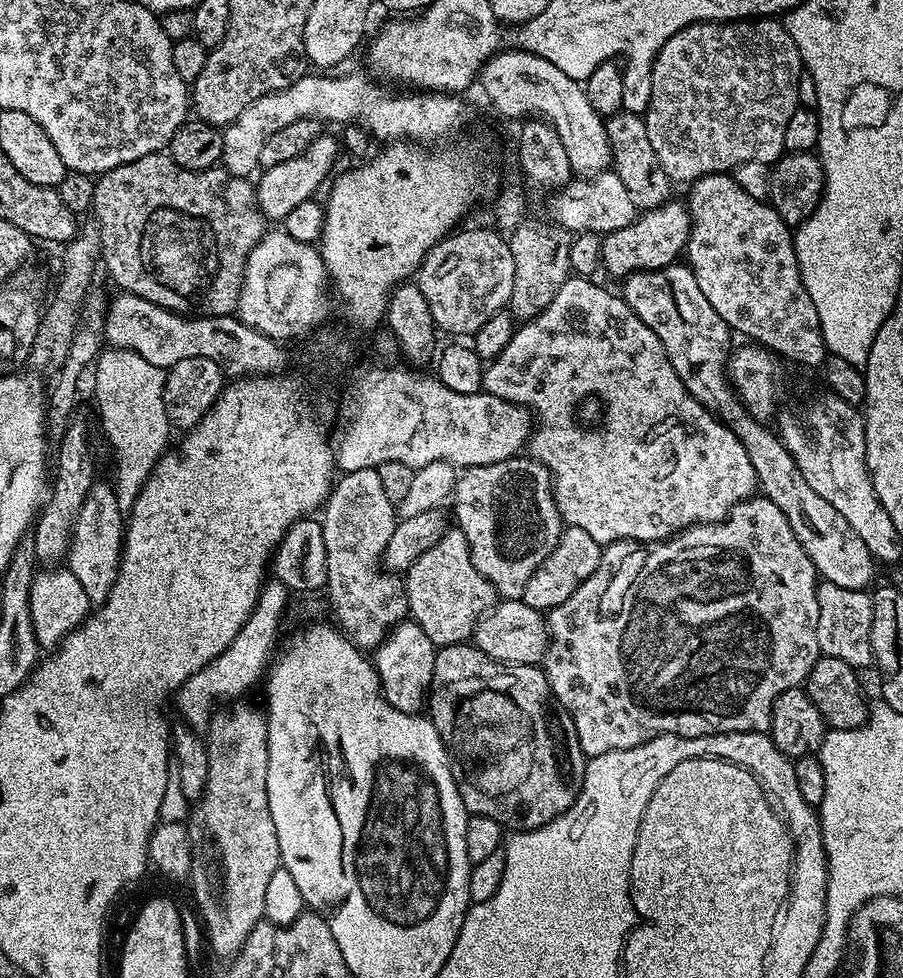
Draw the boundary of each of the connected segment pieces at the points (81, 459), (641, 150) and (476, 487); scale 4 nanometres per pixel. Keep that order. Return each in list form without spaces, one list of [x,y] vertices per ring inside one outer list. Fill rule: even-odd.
[[[69,423],[64,435],[59,437],[60,453],[57,456],[55,453],[54,456],[54,479],[50,484],[50,499],[36,517],[34,529],[30,534],[34,538],[37,561],[40,562],[60,562],[67,557],[76,515],[97,479],[96,472],[92,469],[92,448],[88,445],[88,432],[76,423]]]
[[[621,110],[616,115],[607,117],[605,128],[612,151],[611,171],[616,172],[618,178],[622,178],[636,209],[640,212],[649,212],[667,204],[673,195],[674,183],[666,176],[665,170],[662,170],[658,156],[650,146],[643,115]]]
[[[527,454],[511,456],[509,460],[494,462],[490,466],[465,468],[459,473],[450,504],[456,507],[454,524],[462,530],[462,534],[466,534],[472,565],[478,574],[482,574],[495,586],[497,597],[505,600],[521,599],[530,574],[534,574],[534,570],[538,570],[538,566],[542,566],[542,562],[552,553],[554,546],[558,546],[562,531],[548,468]]]

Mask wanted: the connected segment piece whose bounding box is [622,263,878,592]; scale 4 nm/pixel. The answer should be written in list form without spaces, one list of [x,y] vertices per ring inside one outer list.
[[[679,263],[669,264],[666,268],[649,272],[632,272],[623,277],[622,284],[624,301],[638,318],[642,318],[642,322],[646,322],[646,326],[650,326],[650,330],[654,330],[654,334],[658,334],[658,342],[662,342],[666,358],[670,358],[670,366],[674,366],[674,374],[682,378],[682,386],[686,386],[692,397],[725,428],[729,428],[742,446],[746,446],[759,491],[767,500],[774,502],[782,514],[786,514],[786,522],[790,522],[794,538],[802,542],[802,550],[806,550],[810,562],[814,562],[817,573],[834,586],[865,591],[869,587],[867,584],[876,576],[877,561],[849,522],[806,482],[779,435],[759,424],[756,421],[759,419],[745,408],[743,400],[737,396],[728,378],[733,333],[728,324],[714,314],[714,306],[706,302],[702,290],[698,290],[692,269]]]

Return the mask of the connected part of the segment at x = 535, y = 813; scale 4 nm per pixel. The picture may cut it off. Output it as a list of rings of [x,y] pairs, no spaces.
[[[472,642],[451,644],[445,648],[440,648],[436,653],[436,661],[434,662],[434,678],[426,701],[426,712],[432,725],[438,730],[444,747],[448,750],[448,755],[452,761],[452,773],[456,775],[458,794],[471,815],[494,818],[494,822],[504,825],[505,829],[508,830],[529,832],[532,828],[546,826],[546,822],[558,818],[567,808],[574,806],[574,802],[582,790],[586,757],[578,742],[574,722],[568,711],[556,701],[556,695],[552,693],[548,675],[545,674],[543,667],[535,664],[503,664],[486,654],[482,654],[482,650],[478,650],[475,643]]]

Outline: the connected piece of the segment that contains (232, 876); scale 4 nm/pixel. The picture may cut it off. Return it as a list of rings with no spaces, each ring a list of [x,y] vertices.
[[[236,702],[231,706],[225,707],[228,708],[223,712],[223,710],[217,711],[213,715],[212,723],[208,725],[206,729],[206,747],[208,749],[208,761],[210,762],[210,774],[208,775],[208,790],[200,797],[198,803],[191,809],[190,815],[186,820],[186,827],[188,830],[188,837],[192,843],[192,871],[190,873],[190,881],[192,880],[192,896],[196,899],[196,905],[194,905],[195,911],[198,913],[201,921],[202,927],[206,933],[207,943],[210,945],[211,951],[212,948],[220,956],[225,956],[225,958],[231,958],[237,956],[242,950],[242,946],[246,942],[246,938],[250,934],[250,930],[254,930],[254,926],[260,923],[261,920],[265,919],[264,914],[264,903],[266,902],[266,885],[270,882],[270,878],[274,875],[274,870],[278,870],[282,865],[280,862],[280,851],[278,850],[278,830],[274,830],[274,818],[270,818],[270,802],[266,798],[266,766],[268,765],[268,717],[259,707],[255,708],[252,704],[240,704],[244,702]]]

